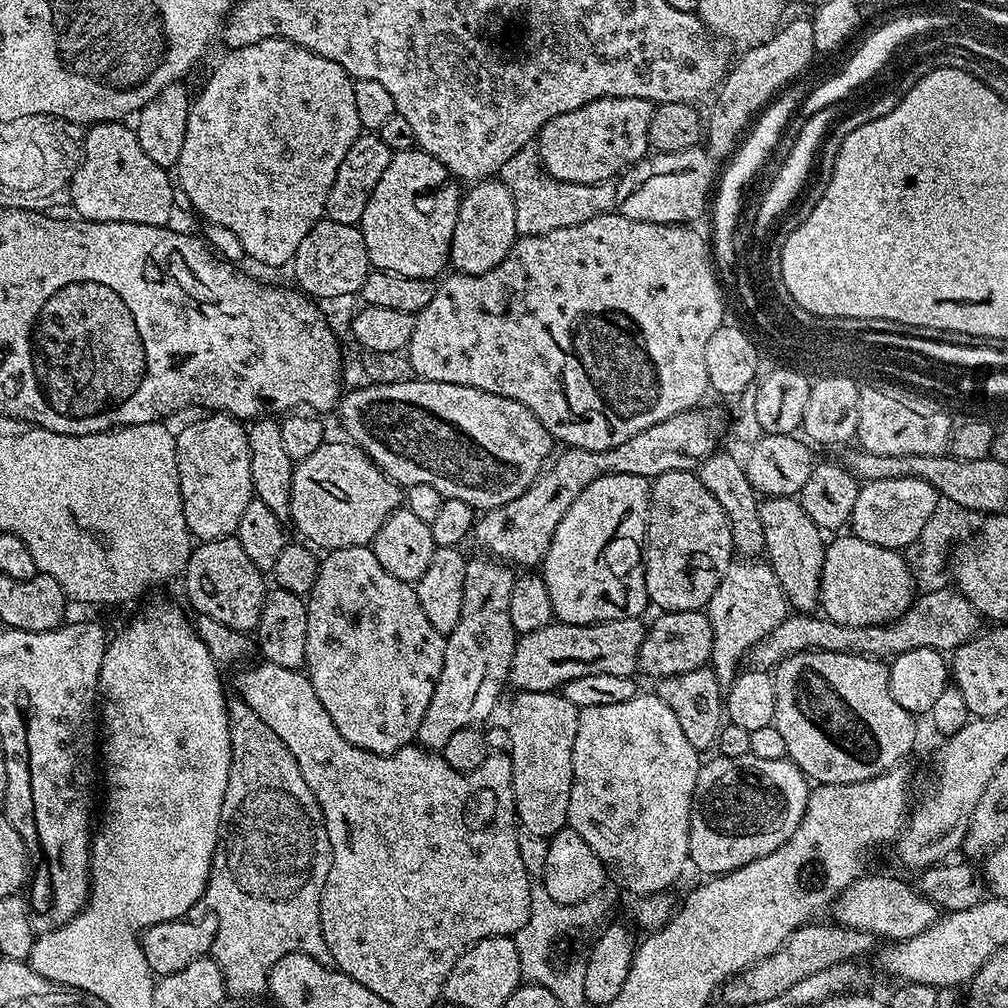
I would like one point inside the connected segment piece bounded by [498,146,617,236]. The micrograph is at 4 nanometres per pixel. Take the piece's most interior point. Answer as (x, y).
(542, 203)

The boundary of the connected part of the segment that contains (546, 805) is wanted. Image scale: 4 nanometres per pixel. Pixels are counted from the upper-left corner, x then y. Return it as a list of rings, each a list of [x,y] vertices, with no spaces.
[[[559,691],[555,692],[516,692],[513,695],[512,709],[508,712],[508,744],[514,770],[514,802],[519,827],[535,836],[551,838],[564,829],[568,823],[570,806],[570,786],[574,778],[572,751],[574,737],[578,734],[580,709],[574,706]]]

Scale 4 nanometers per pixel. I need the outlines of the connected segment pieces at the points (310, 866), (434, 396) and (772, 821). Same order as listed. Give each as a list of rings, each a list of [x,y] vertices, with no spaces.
[[[239,698],[228,701],[228,725],[230,778],[222,798],[220,837],[202,904],[218,918],[218,934],[210,956],[222,970],[225,993],[229,997],[252,996],[265,991],[270,970],[286,954],[301,952],[323,964],[332,964],[330,946],[322,938],[320,925],[320,899],[330,874],[332,851],[322,810],[282,738]]]
[[[419,378],[393,384],[368,382],[365,385],[365,388],[356,388],[353,392],[345,391],[341,395],[338,413],[340,412],[340,424],[344,427],[345,434],[343,433],[343,435],[351,443],[357,444],[398,485],[426,484],[426,486],[434,486],[434,490],[438,490],[445,498],[458,498],[477,510],[491,510],[502,507],[506,502],[514,502],[514,498],[518,498],[539,478],[553,455],[554,441],[552,435],[546,430],[546,426],[542,426],[542,422],[538,422],[538,418],[529,408],[522,406],[522,402],[514,402],[514,398],[502,398],[502,394],[490,394],[486,390],[478,390],[470,386],[458,386],[450,382],[434,382]]]
[[[751,754],[742,758],[726,758],[717,755],[701,767],[696,779],[696,789],[692,795],[692,817],[690,818],[690,846],[688,859],[691,867],[704,874],[723,874],[733,872],[782,846],[794,830],[798,830],[798,822],[802,822],[810,781],[803,770],[785,758],[754,758]]]

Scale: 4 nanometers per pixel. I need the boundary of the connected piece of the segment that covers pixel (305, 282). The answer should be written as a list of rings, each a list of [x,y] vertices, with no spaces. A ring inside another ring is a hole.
[[[327,218],[320,220],[310,230],[310,234],[302,238],[292,259],[290,271],[296,275],[295,287],[305,296],[311,296],[317,301],[336,300],[339,296],[355,297],[370,271],[366,242],[359,227]]]

